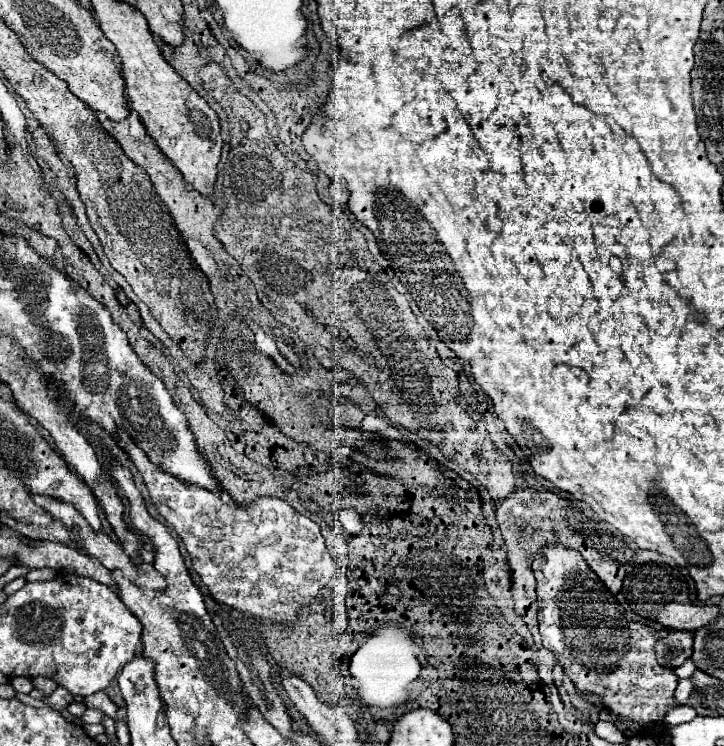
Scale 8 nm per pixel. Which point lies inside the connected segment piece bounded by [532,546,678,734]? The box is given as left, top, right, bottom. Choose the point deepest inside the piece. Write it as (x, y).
(612, 658)

